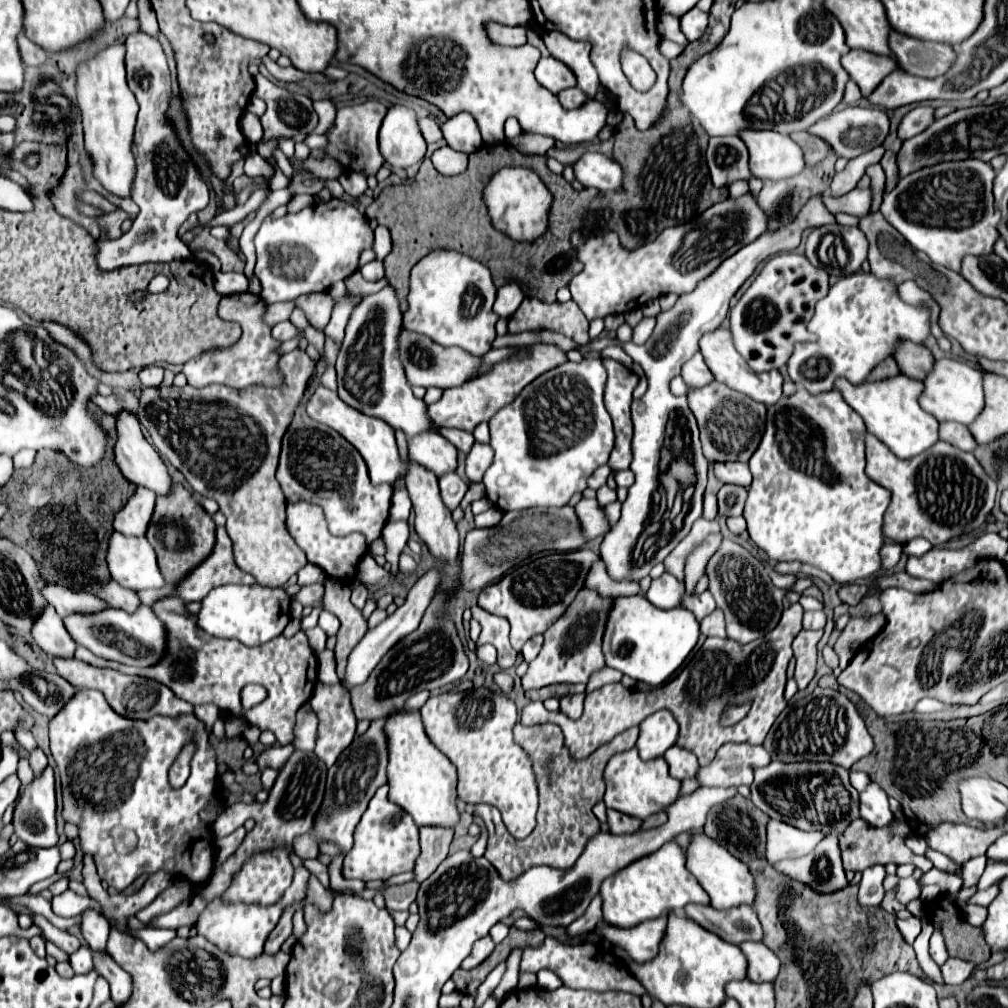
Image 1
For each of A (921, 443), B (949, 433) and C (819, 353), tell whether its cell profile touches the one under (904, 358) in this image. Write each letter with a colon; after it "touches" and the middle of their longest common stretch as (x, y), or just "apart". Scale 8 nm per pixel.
A: touches (911, 377)
B: apart
C: touches (906, 339)

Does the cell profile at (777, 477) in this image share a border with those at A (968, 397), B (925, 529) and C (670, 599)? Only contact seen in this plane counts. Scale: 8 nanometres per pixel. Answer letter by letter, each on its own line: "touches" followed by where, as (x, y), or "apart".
A: apart
B: touches (877, 484)
C: apart

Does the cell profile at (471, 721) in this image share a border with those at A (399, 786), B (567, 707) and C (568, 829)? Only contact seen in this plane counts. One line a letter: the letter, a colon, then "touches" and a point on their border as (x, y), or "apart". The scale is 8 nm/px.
A: touches (440, 751)
B: apart
C: touches (536, 787)

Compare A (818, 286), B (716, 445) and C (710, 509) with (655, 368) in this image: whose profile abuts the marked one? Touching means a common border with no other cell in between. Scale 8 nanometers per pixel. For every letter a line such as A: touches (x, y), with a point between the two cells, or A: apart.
A: touches (772, 256)
B: touches (697, 428)
C: touches (702, 505)

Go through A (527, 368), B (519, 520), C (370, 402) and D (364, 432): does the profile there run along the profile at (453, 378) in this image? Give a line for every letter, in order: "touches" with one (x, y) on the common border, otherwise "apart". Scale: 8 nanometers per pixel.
A: touches (468, 380)
B: apart
C: touches (400, 362)
D: apart

